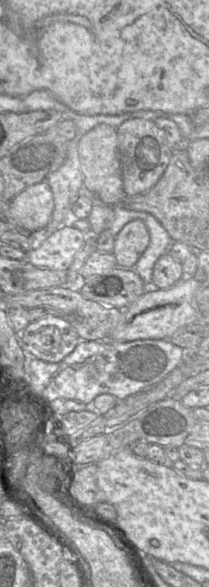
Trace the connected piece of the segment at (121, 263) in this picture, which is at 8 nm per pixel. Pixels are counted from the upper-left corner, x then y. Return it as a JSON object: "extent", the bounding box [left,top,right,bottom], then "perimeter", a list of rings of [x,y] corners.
{"extent":[113,219,150,268],"perimeter":[[[136,219],[127,223],[115,236],[113,254],[117,267],[133,268],[150,242],[147,226]]]}

